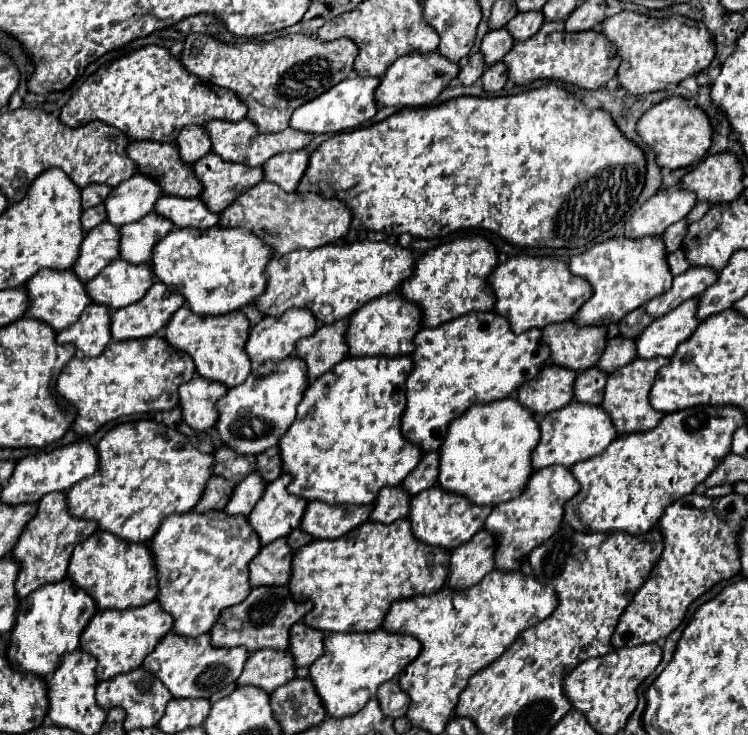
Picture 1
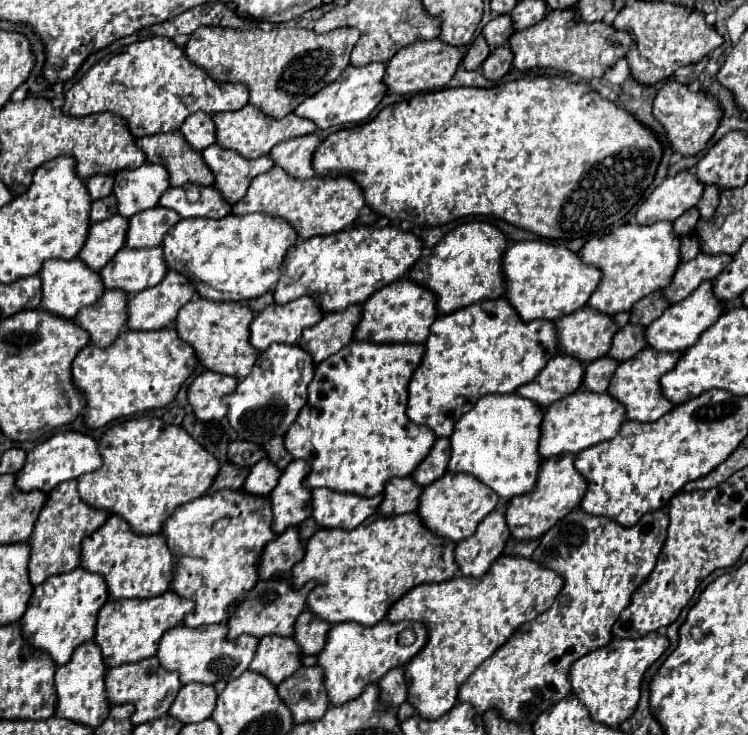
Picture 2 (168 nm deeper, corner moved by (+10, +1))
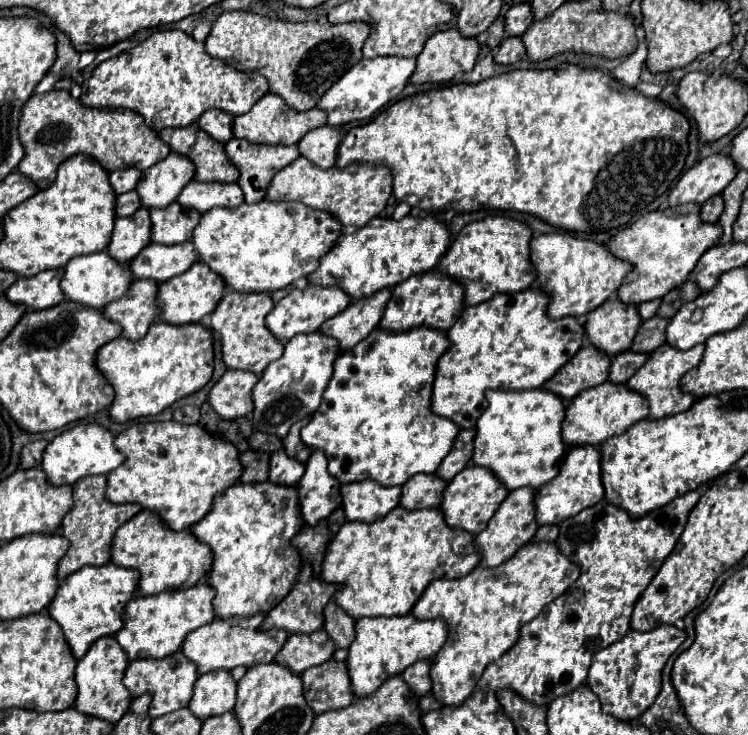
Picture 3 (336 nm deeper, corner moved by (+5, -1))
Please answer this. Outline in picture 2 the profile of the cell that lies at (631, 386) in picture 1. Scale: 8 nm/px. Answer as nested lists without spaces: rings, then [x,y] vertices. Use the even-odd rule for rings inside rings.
[[[644,348],[640,354],[636,354],[636,358],[630,358],[628,362],[618,364],[608,386],[608,394],[624,406],[626,420],[654,422],[662,414],[672,410],[672,404],[660,392],[660,376],[672,370],[678,358],[680,358],[680,352],[656,352],[656,350]]]

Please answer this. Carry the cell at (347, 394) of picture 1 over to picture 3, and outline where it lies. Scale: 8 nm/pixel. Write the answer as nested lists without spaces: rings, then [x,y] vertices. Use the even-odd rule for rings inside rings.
[[[375,328],[349,352],[335,360],[335,372],[329,388],[323,394],[319,410],[301,430],[303,442],[313,450],[323,450],[329,458],[329,472],[341,484],[375,480],[383,486],[401,486],[415,474],[433,474],[441,460],[453,448],[459,426],[449,418],[431,412],[431,390],[437,370],[437,360],[451,346],[447,332],[433,328],[413,328],[405,332],[389,332]]]

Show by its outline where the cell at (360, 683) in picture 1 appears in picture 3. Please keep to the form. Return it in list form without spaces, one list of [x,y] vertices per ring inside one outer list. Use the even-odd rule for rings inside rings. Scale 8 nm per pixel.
[[[413,614],[393,616],[393,618],[359,618],[357,620],[357,636],[349,648],[349,676],[353,684],[355,696],[373,694],[387,678],[401,674],[407,666],[433,658],[439,648],[445,644],[449,634],[449,626],[441,618],[419,620]]]

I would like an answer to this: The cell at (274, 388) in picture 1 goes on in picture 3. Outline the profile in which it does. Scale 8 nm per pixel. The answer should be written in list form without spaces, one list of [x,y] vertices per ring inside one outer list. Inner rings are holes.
[[[323,332],[293,336],[285,344],[283,356],[267,366],[261,380],[253,388],[255,390],[253,392],[255,430],[277,434],[283,438],[295,422],[313,414],[323,400],[323,392],[333,376],[333,362],[339,354],[341,354],[341,348],[337,348],[337,340],[333,340],[331,336],[325,336]]]

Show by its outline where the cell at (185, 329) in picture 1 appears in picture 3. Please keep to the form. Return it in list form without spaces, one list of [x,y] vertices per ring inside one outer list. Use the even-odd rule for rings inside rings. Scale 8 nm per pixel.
[[[227,292],[217,304],[213,310],[211,328],[221,334],[223,362],[227,368],[251,370],[261,376],[269,362],[277,360],[283,354],[283,344],[269,332],[269,328],[265,328],[265,316],[273,310],[273,306],[273,298],[267,292],[261,296],[241,296],[241,292]]]

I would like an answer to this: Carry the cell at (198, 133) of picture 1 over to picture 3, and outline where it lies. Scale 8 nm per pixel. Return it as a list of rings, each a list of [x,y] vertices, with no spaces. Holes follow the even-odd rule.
[[[207,110],[201,118],[199,118],[199,128],[205,130],[209,136],[213,136],[217,142],[229,142],[233,138],[233,114],[223,112],[223,110]]]

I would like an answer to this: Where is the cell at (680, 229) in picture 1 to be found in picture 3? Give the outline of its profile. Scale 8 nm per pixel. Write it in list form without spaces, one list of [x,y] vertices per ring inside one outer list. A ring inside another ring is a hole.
[[[717,194],[717,196],[709,198],[709,200],[703,204],[703,208],[701,208],[701,218],[703,218],[705,222],[717,222],[719,216],[721,216],[721,212],[723,212],[723,194]]]

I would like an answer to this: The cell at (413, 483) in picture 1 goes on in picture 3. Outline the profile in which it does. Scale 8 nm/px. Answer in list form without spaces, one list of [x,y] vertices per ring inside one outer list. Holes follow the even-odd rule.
[[[461,430],[449,456],[437,468],[437,474],[451,482],[453,476],[459,474],[469,464],[469,452],[473,452],[473,430]]]

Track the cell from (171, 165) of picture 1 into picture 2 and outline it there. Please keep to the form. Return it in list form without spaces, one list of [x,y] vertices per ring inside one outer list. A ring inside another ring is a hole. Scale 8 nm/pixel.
[[[180,132],[144,136],[136,140],[136,146],[144,150],[146,162],[166,166],[170,174],[170,186],[212,186],[212,172],[204,164],[200,152],[192,150]]]

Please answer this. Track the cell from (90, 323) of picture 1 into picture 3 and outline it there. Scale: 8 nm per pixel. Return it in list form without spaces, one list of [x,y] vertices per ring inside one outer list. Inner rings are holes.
[[[135,280],[123,298],[103,310],[109,320],[121,324],[123,338],[141,340],[147,334],[157,318],[157,288],[155,280]]]

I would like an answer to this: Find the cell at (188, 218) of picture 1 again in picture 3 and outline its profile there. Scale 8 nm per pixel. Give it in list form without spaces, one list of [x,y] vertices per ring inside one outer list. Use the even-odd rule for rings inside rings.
[[[193,180],[181,190],[177,202],[205,214],[217,206],[225,206],[225,208],[239,206],[243,202],[243,192],[241,192],[239,184],[235,184],[235,182],[233,184],[217,184],[217,182]]]

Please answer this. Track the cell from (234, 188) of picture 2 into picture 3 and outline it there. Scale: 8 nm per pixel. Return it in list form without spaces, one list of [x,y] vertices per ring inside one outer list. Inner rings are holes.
[[[237,138],[229,140],[225,144],[225,150],[227,150],[229,160],[241,172],[239,186],[245,192],[245,202],[247,204],[261,202],[265,198],[265,192],[267,192],[267,188],[269,188],[275,172],[279,172],[281,168],[285,168],[287,164],[291,164],[295,158],[301,156],[297,144],[293,144],[293,146],[281,146],[281,144],[275,144],[275,146],[269,146],[269,144],[249,144],[249,140],[237,140]]]

